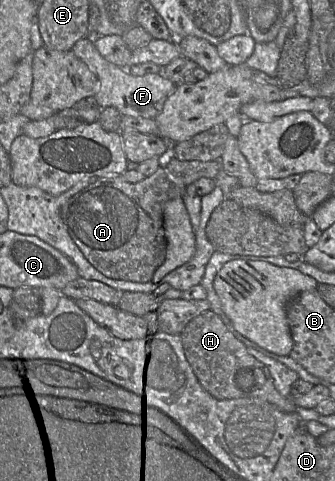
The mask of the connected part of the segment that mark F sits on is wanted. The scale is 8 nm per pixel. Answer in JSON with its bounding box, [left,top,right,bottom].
[72,38,175,119]

